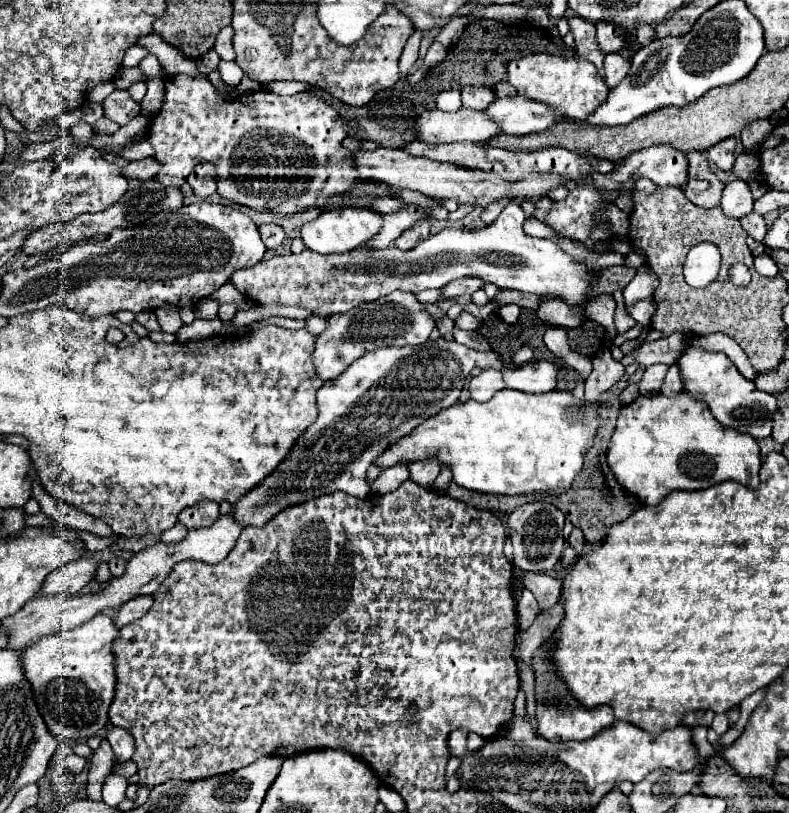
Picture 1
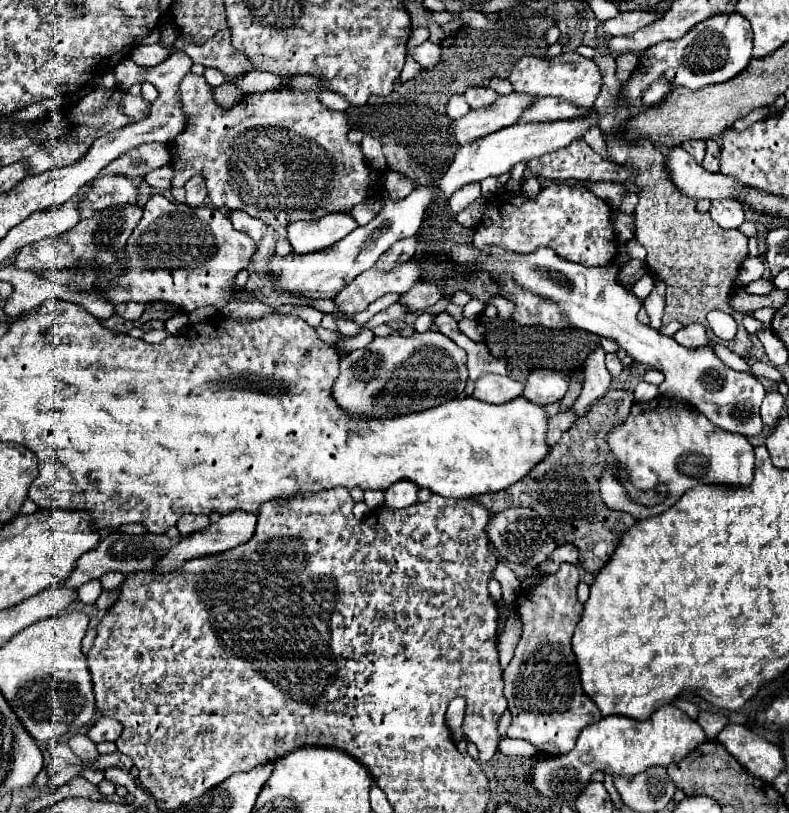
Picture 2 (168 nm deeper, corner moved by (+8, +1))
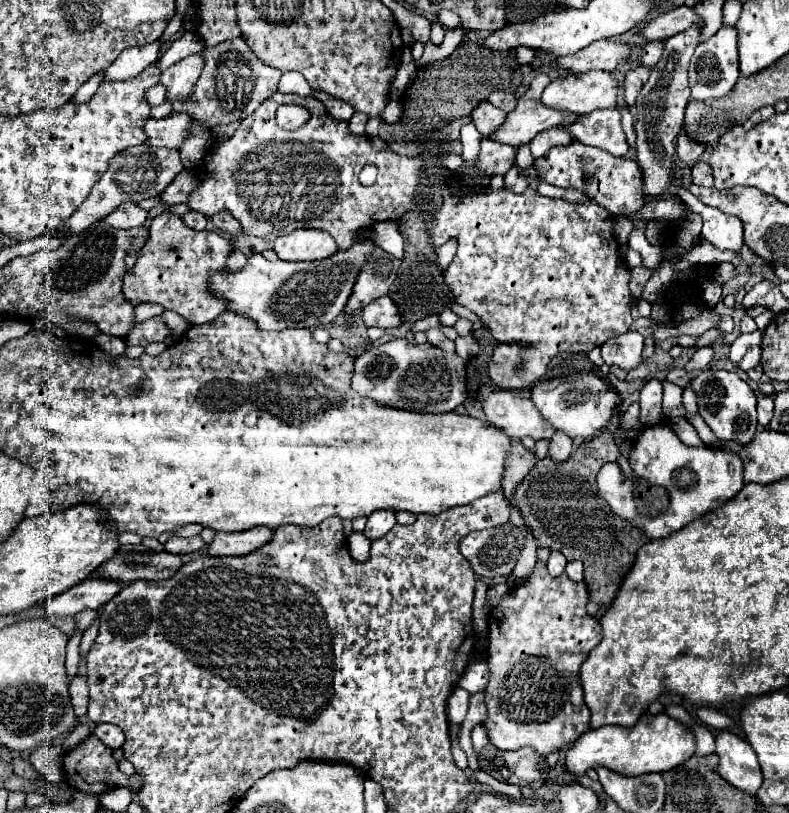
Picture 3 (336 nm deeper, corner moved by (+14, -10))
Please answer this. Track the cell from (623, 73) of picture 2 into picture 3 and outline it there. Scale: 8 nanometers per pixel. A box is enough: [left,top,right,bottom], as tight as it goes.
[624,65,650,105]

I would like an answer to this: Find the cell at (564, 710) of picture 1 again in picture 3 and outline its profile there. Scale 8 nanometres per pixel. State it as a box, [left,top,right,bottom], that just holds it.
[484,563,602,757]

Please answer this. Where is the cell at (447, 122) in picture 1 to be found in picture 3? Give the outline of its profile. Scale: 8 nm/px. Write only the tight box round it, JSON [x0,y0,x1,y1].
[490,73,578,145]

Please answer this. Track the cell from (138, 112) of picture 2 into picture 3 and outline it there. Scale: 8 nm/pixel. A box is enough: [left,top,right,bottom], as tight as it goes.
[144,113,192,149]

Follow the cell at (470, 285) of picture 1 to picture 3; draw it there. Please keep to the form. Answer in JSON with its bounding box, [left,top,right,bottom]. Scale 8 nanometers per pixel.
[364,297,402,327]

